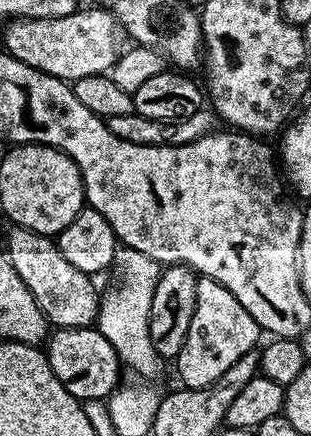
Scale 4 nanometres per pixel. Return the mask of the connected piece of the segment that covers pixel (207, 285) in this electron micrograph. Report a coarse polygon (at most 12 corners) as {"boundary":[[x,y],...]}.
{"boundary":[[199,279],[176,357],[187,388],[204,388],[259,347],[256,318]]}

